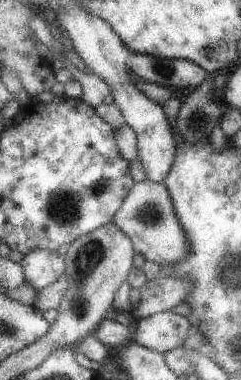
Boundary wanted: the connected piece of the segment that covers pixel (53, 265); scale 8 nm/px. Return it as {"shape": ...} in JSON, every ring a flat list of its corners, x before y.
{"shape":[[35,249,24,254,21,266,27,284,39,291,65,273,65,256,57,251]]}

